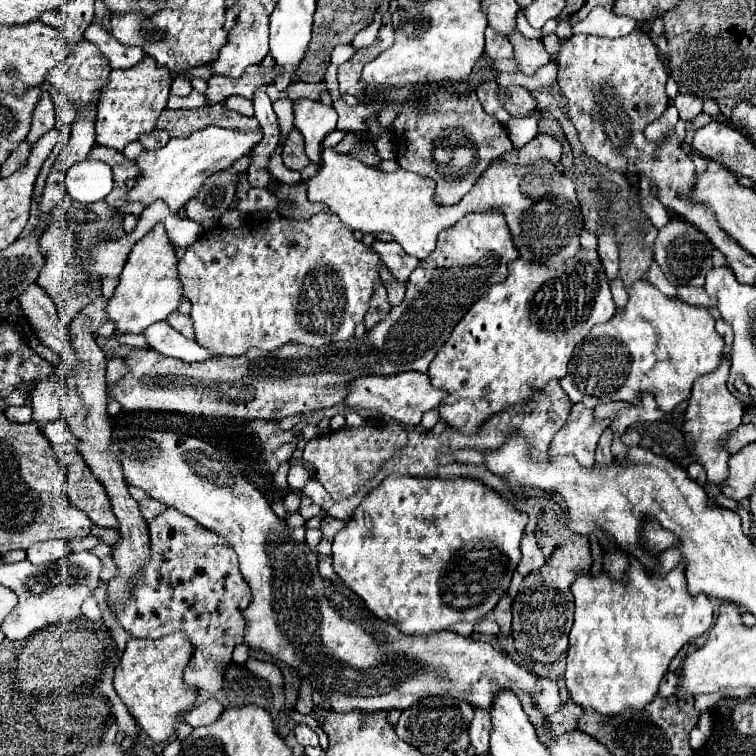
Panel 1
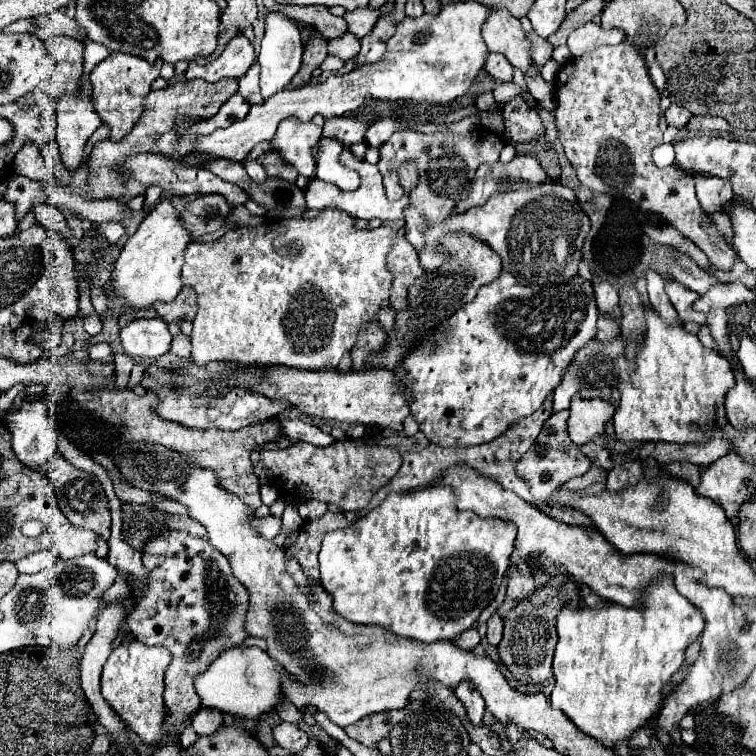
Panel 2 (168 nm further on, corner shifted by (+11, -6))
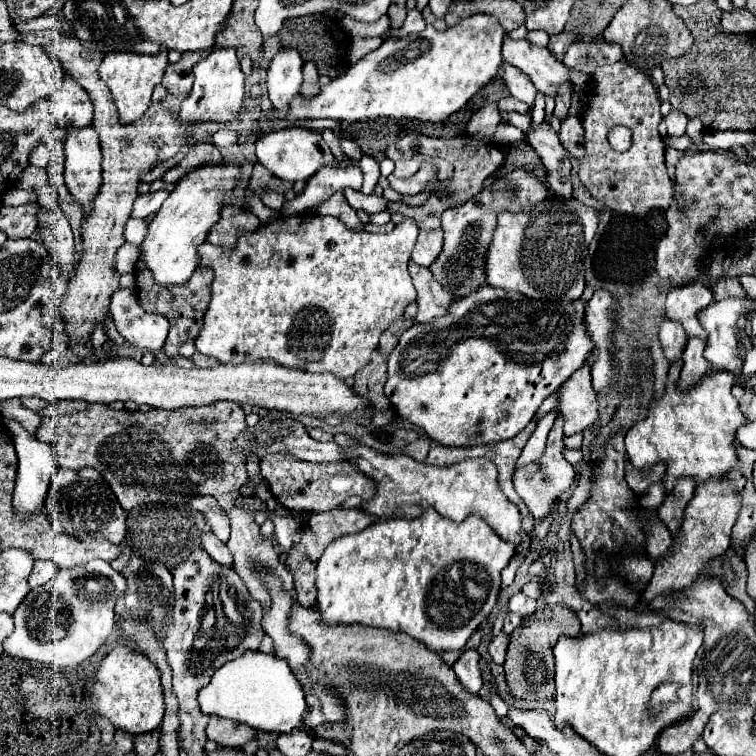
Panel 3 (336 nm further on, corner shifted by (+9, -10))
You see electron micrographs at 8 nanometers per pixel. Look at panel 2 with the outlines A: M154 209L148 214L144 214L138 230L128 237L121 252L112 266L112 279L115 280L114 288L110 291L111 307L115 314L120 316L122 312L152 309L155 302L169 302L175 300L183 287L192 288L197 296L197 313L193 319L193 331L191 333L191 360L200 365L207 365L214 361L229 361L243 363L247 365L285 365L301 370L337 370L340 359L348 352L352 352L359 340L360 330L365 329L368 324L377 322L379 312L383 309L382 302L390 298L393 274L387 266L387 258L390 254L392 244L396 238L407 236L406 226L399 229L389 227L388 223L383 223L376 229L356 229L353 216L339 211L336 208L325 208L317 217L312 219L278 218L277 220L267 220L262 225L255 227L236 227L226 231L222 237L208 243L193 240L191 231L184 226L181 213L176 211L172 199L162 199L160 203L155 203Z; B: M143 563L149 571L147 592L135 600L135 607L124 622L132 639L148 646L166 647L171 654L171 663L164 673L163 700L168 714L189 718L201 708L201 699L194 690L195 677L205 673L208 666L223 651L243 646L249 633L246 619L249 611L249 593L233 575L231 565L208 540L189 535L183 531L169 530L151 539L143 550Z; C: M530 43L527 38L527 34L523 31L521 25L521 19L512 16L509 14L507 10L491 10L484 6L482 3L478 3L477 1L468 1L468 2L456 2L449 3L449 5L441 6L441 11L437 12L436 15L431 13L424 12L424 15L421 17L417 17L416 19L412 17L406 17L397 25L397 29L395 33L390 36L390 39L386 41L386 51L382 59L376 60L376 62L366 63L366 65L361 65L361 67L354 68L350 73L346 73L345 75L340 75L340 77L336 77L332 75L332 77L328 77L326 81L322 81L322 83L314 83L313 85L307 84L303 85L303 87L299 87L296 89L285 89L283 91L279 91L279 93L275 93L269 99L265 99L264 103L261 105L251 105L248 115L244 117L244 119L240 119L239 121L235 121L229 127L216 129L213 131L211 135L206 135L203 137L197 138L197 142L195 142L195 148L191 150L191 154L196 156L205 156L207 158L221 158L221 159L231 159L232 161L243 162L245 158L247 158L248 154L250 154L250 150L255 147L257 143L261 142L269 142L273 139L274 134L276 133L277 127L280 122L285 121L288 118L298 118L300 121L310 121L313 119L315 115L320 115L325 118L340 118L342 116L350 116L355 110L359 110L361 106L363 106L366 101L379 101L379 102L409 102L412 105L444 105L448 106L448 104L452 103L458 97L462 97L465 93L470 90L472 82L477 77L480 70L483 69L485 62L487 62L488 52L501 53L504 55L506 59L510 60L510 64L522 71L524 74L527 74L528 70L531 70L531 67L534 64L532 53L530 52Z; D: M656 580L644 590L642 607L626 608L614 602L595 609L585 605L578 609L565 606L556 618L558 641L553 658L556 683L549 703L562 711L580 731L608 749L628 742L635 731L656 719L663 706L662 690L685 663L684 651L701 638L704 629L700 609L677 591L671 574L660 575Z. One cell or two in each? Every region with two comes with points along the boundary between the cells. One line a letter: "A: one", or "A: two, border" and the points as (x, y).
A: two, border (193, 240), (185, 247), (183, 253), (184, 260), (180, 269), (183, 286)
B: one
C: two, border (490, 9), (488, 11), (489, 15), (480, 30), (483, 41), (489, 51)
D: one

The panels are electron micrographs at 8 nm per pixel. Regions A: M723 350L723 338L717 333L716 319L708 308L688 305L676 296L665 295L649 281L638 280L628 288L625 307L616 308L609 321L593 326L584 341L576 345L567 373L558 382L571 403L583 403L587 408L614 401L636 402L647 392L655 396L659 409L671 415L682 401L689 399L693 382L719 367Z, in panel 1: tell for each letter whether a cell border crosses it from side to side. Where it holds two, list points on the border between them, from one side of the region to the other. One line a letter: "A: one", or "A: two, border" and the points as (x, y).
A: one

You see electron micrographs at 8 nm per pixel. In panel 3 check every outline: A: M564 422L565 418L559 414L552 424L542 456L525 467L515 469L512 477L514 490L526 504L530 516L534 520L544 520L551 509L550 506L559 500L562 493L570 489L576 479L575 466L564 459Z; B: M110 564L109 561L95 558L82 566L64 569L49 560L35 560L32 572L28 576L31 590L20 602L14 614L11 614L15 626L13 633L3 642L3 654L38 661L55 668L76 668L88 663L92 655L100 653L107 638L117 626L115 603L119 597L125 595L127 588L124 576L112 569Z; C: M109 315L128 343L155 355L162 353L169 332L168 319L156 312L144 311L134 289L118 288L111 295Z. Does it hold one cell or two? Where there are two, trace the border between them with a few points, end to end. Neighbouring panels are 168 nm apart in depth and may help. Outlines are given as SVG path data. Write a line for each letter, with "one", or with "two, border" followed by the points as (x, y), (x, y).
A: one
B: two, border (59, 568), (49, 580), (40, 586), (31, 588)
C: one

